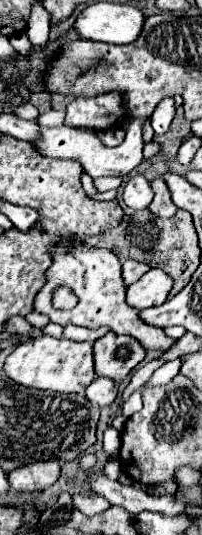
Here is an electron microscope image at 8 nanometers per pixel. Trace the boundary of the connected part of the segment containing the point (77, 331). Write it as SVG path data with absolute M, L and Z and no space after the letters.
M70 324L70 326L64 328L64 336L74 340L74 342L94 342L94 340L102 338L106 332L108 332L106 326L92 330L92 328L82 328L82 326L72 326Z

